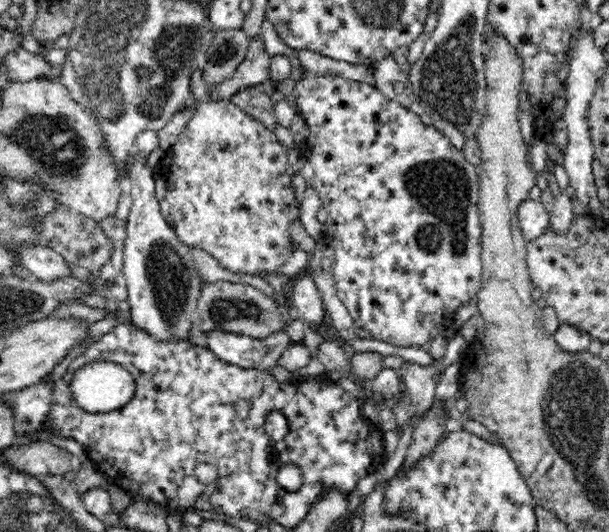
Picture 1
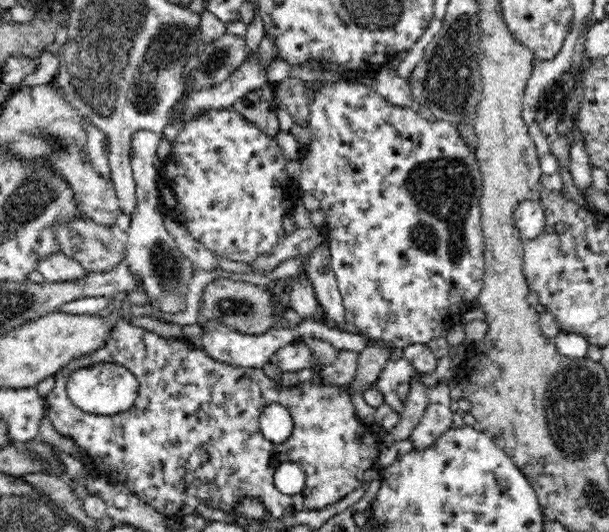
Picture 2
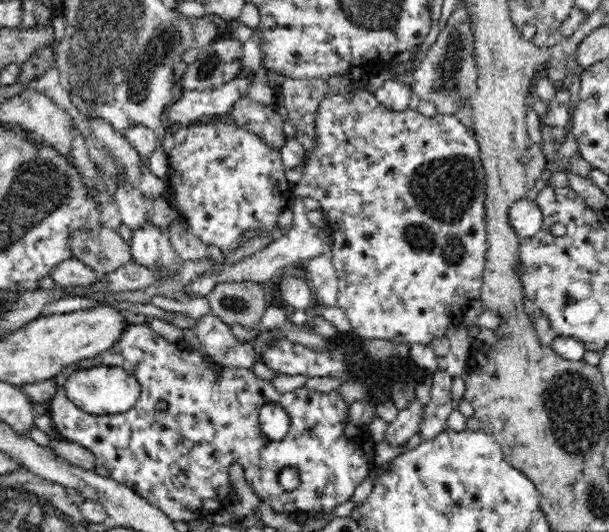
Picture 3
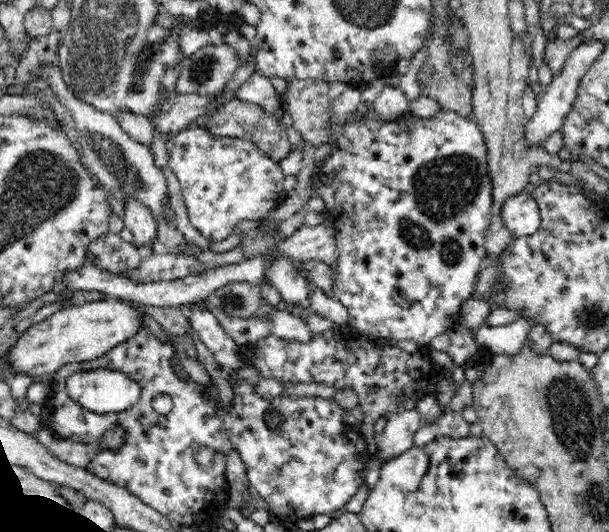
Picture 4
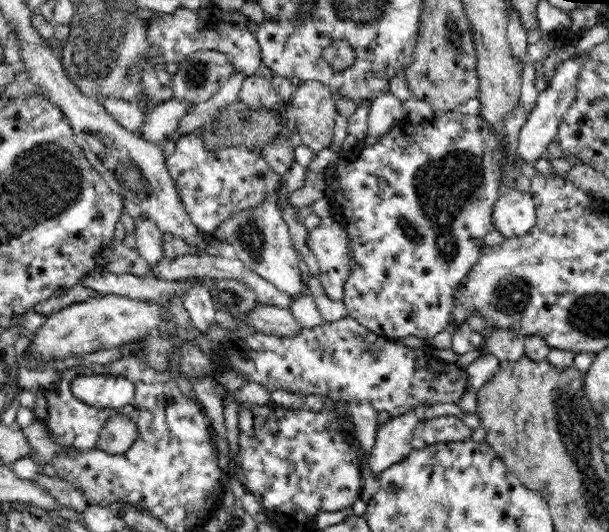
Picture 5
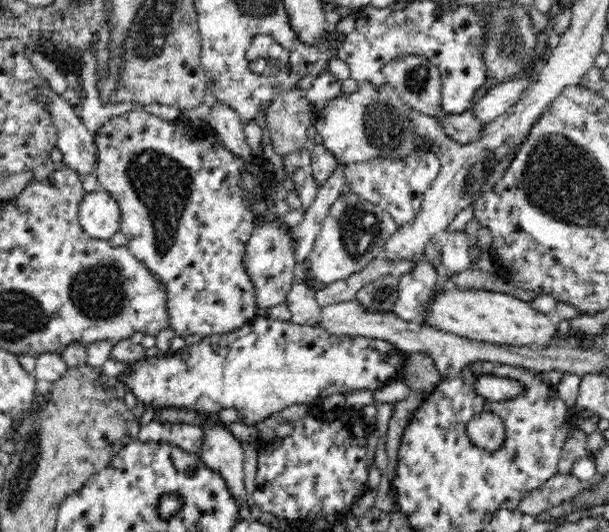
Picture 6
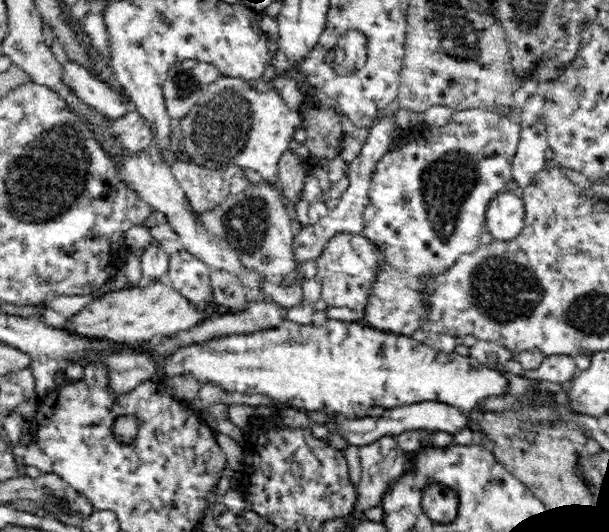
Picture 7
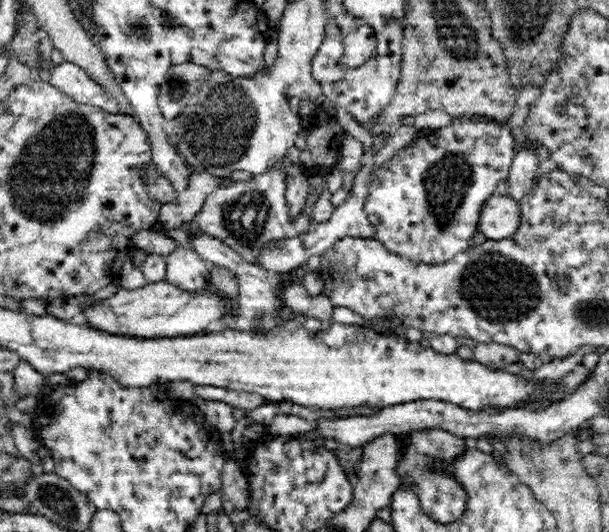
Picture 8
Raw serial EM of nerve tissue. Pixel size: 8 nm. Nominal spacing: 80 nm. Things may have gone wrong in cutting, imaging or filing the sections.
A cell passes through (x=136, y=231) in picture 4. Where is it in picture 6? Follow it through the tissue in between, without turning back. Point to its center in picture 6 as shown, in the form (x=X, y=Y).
(x=454, y=259)

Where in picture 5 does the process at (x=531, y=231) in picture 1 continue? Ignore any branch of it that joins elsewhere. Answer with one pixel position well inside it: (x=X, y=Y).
(x=514, y=213)

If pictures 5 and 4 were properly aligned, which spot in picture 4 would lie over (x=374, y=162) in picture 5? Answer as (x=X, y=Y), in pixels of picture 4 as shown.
(x=374, y=162)

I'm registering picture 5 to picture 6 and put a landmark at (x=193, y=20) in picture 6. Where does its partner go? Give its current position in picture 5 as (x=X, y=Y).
(x=415, y=20)

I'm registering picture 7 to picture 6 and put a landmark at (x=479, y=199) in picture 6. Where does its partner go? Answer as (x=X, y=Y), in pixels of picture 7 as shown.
(x=129, y=199)

